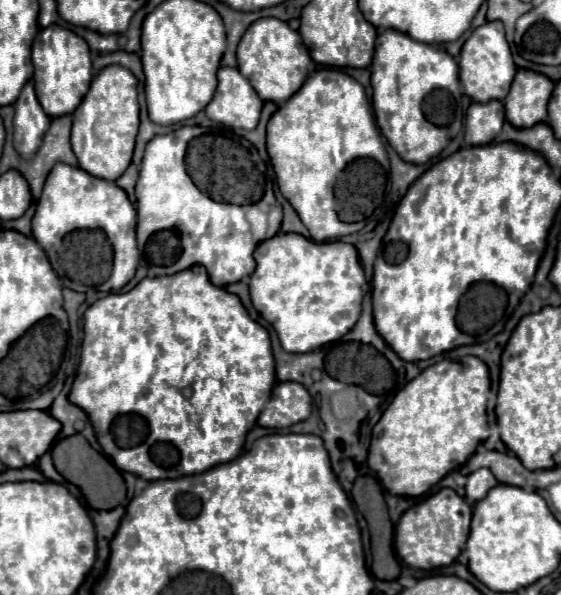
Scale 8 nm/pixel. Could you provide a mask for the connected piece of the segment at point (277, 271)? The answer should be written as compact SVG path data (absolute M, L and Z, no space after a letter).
M280 233L260 243L254 251L254 259L256 271L250 277L252 305L276 329L280 345L288 353L308 353L320 349L332 341L338 341L352 329L352 325L356 325L362 311L362 287L366 277L354 245L342 241L314 243L296 233Z

